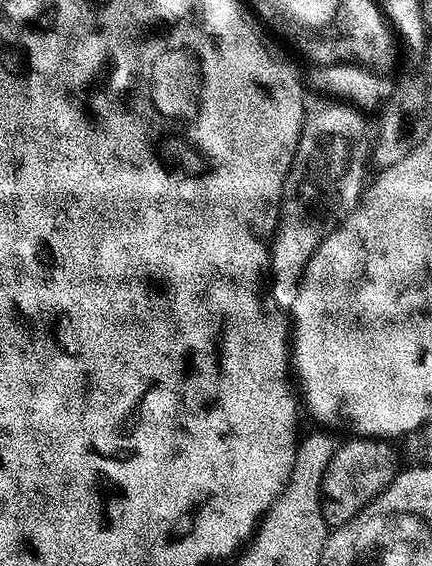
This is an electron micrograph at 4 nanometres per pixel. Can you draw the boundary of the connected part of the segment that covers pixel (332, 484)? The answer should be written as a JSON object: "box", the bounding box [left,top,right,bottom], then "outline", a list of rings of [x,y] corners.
{"box":[323,436,401,527],"outline":[[[356,436],[355,441],[347,441],[338,446],[329,459],[329,467],[323,476],[323,518],[329,527],[349,523],[369,502],[376,497],[395,478],[397,466],[401,461],[390,440],[377,437]]]}

